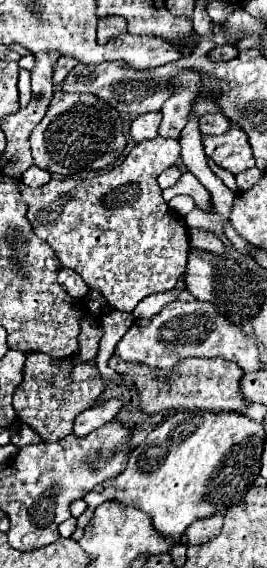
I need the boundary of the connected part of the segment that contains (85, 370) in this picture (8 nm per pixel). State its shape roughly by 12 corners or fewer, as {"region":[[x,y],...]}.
{"region":[[95,360],[73,366],[73,382],[99,378]]}

